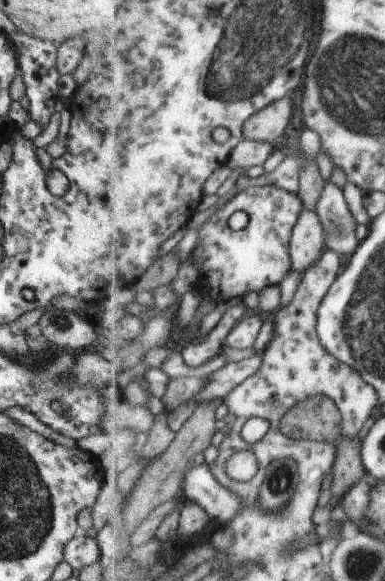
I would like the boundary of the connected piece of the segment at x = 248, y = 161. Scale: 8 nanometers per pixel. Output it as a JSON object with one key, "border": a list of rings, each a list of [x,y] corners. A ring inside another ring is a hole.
{"border":[[[243,139],[233,148],[226,166],[231,170],[244,168],[250,170],[254,166],[264,165],[273,152],[274,143]]]}

